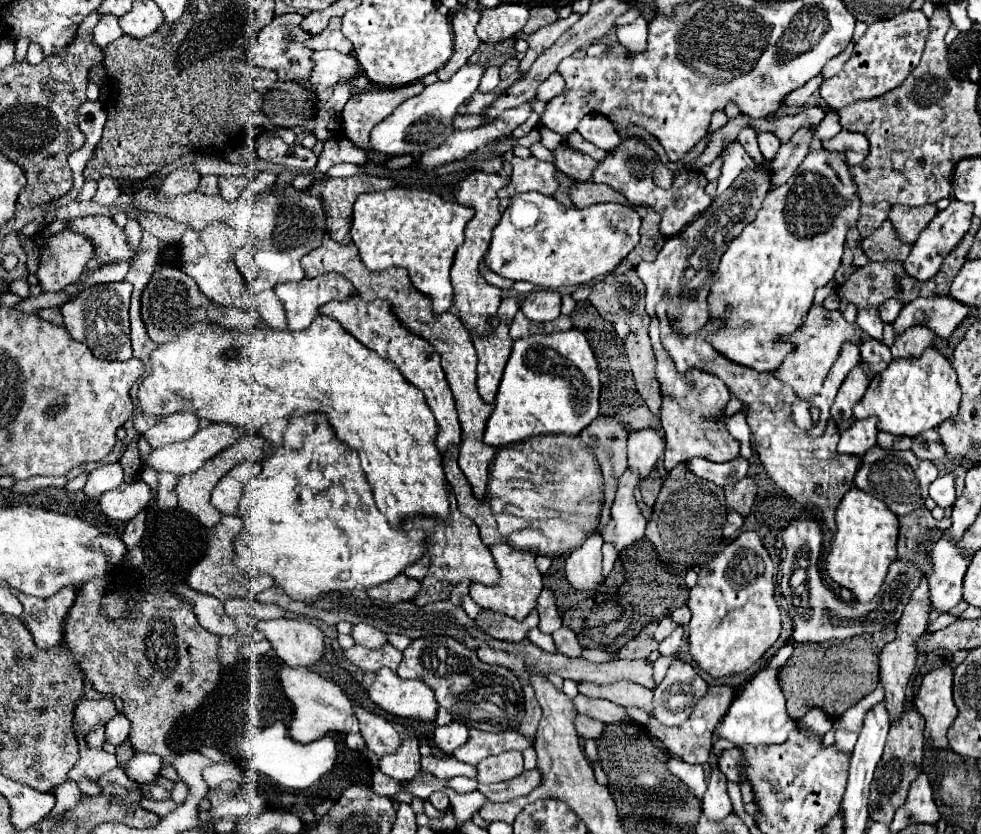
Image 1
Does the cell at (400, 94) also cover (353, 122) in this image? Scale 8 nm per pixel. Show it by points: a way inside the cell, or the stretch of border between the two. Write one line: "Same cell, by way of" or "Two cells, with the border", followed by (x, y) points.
Same cell, by way of (361, 107)

